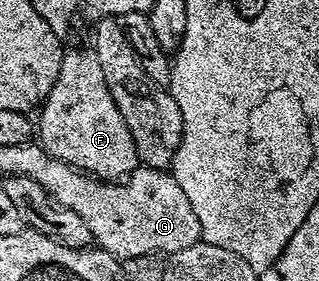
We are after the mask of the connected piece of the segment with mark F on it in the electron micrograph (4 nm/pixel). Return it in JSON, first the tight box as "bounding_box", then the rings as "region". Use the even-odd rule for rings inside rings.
{"bounding_box":[38,48,140,182],"region":[[[68,48],[64,52],[57,83],[53,83],[53,91],[49,91],[38,113],[38,144],[74,169],[81,169],[101,181],[118,182],[134,173],[140,164],[133,135],[129,135],[117,103],[109,95],[105,75],[101,75],[101,63],[97,63],[97,55],[90,48]]]}

